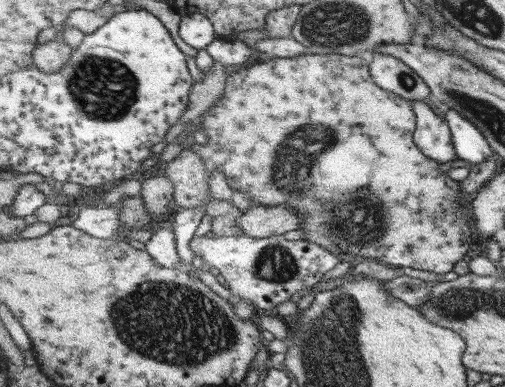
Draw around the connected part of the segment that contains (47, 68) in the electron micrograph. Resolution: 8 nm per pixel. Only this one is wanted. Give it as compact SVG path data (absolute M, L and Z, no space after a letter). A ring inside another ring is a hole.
M61 37L54 38L37 46L34 51L34 65L47 74L59 72L69 62L74 50Z

